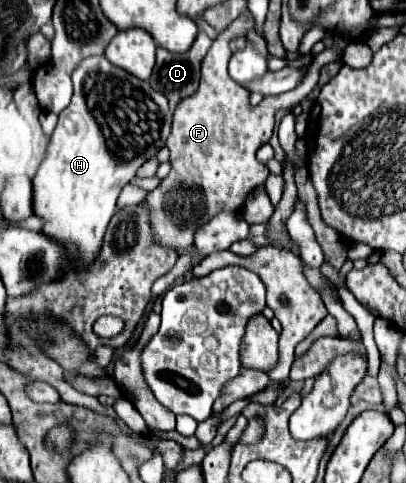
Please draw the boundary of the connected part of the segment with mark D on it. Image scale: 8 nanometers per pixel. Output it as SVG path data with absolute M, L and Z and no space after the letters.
M199 31L193 47L187 53L171 53L163 47L157 49L157 63L149 83L151 87L155 87L155 91L163 93L169 99L171 111L181 99L197 91L201 61L207 55L211 43L213 41L203 31Z

